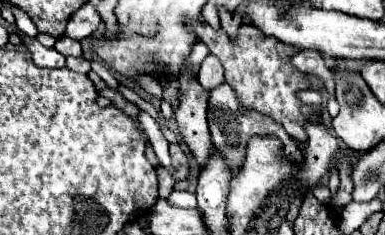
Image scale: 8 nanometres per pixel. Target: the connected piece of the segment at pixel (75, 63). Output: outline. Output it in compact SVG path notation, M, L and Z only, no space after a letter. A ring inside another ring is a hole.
M68 56L66 58L66 68L74 70L74 72L80 72L80 74L88 74L90 72L90 62L86 58L72 58L72 56Z

